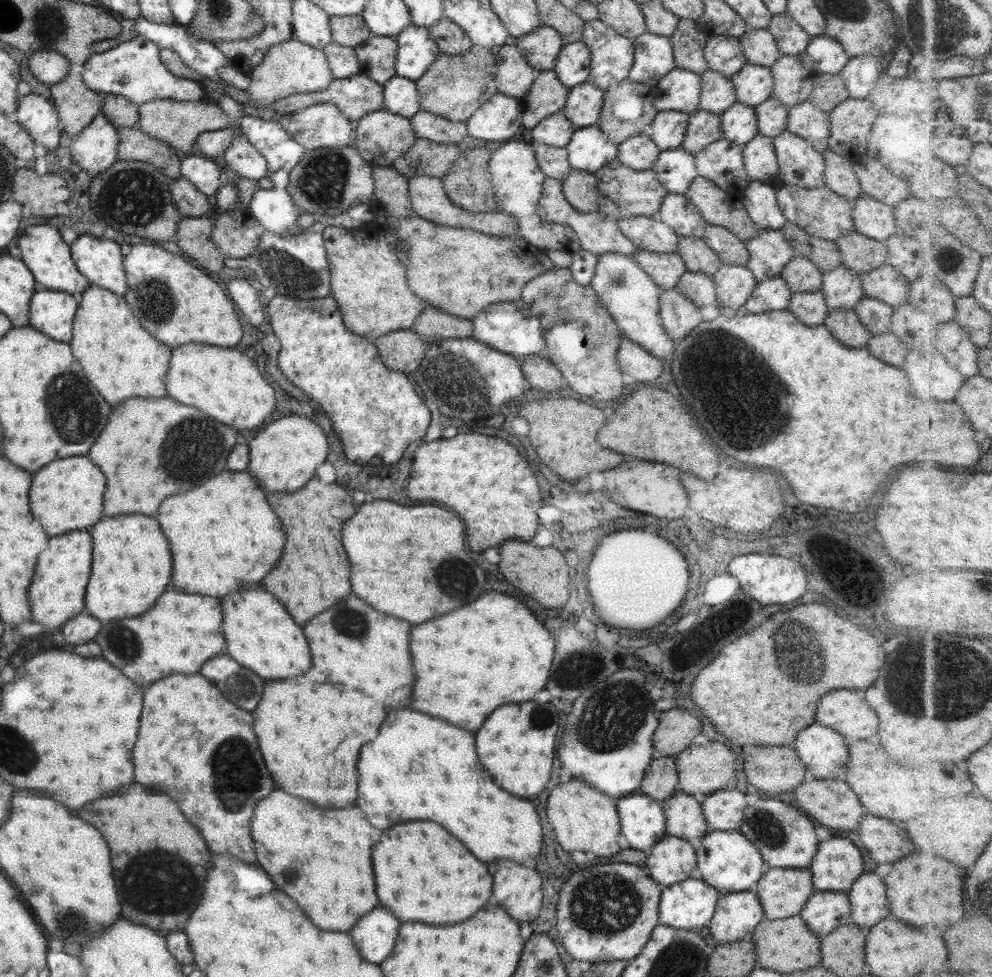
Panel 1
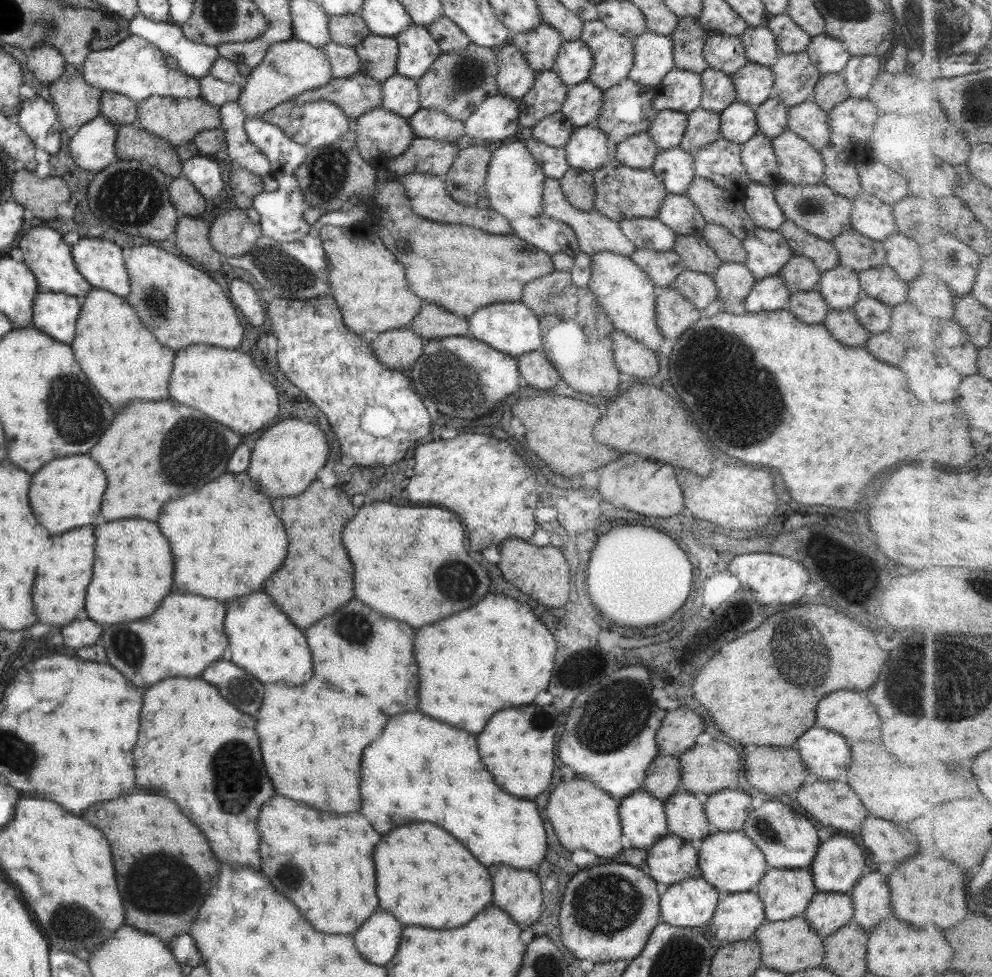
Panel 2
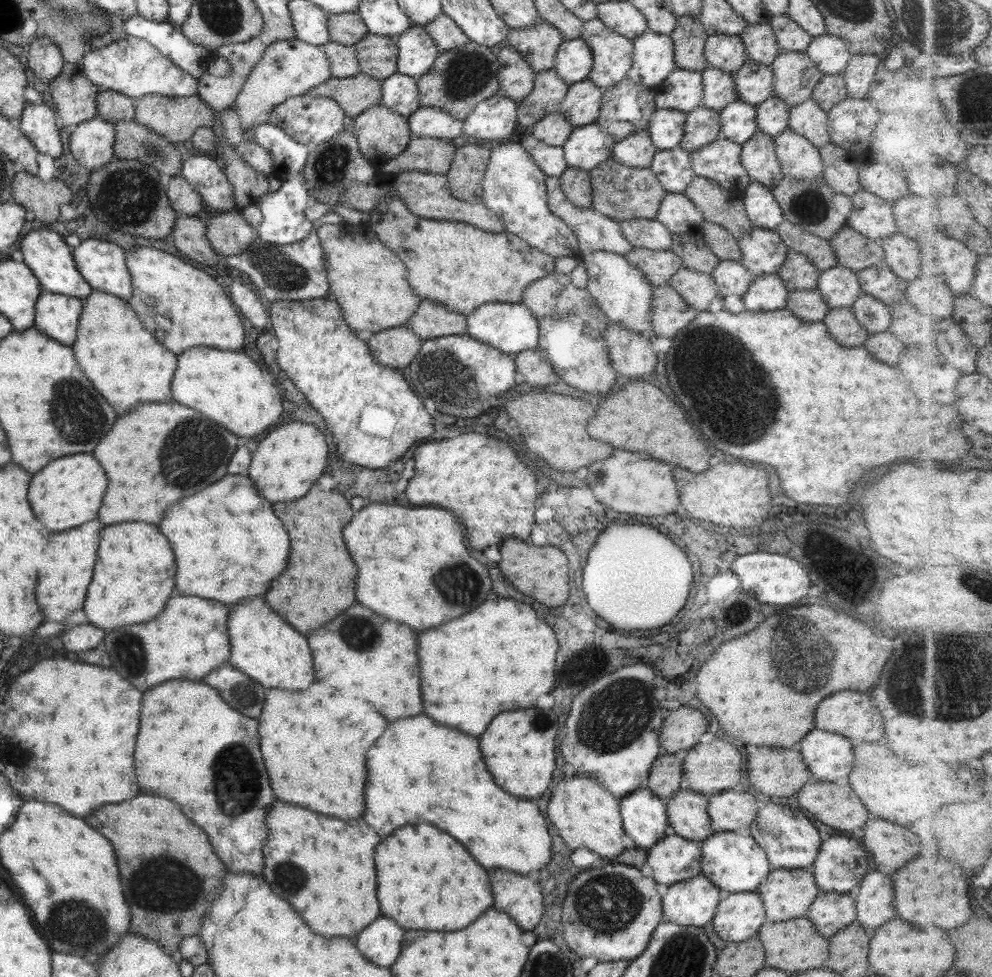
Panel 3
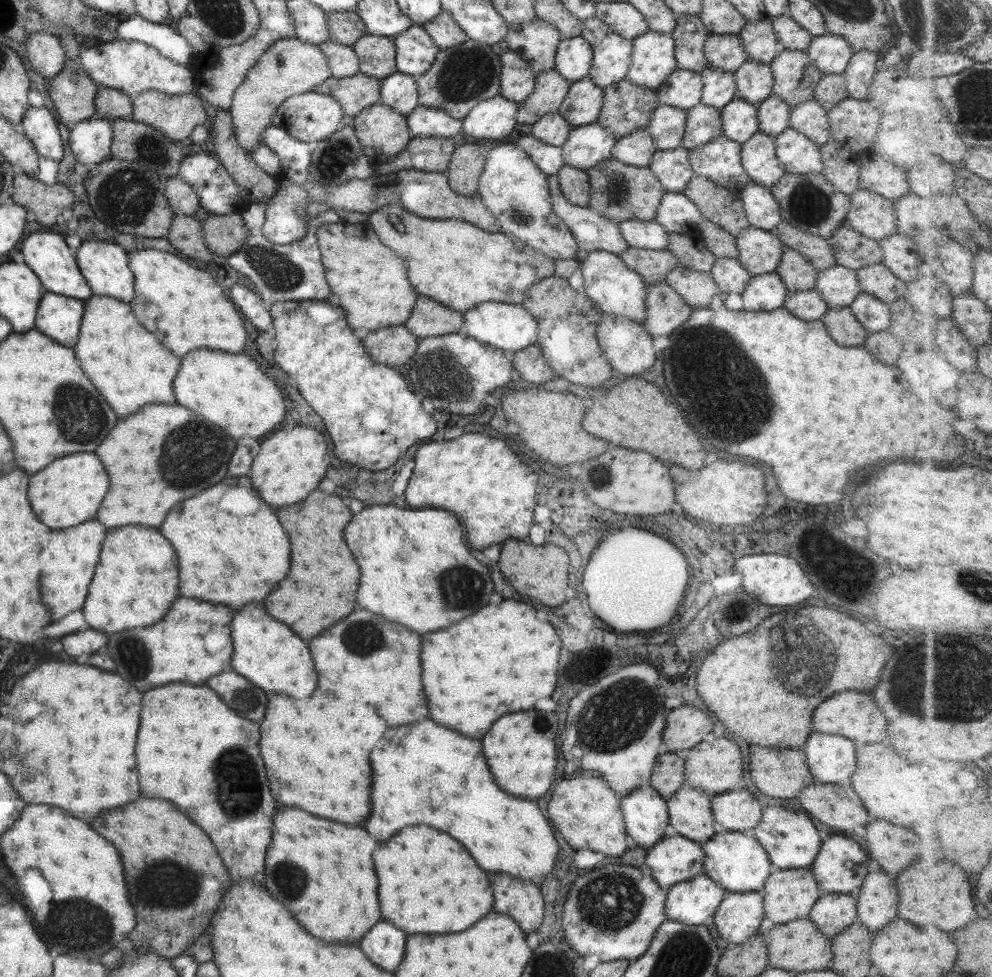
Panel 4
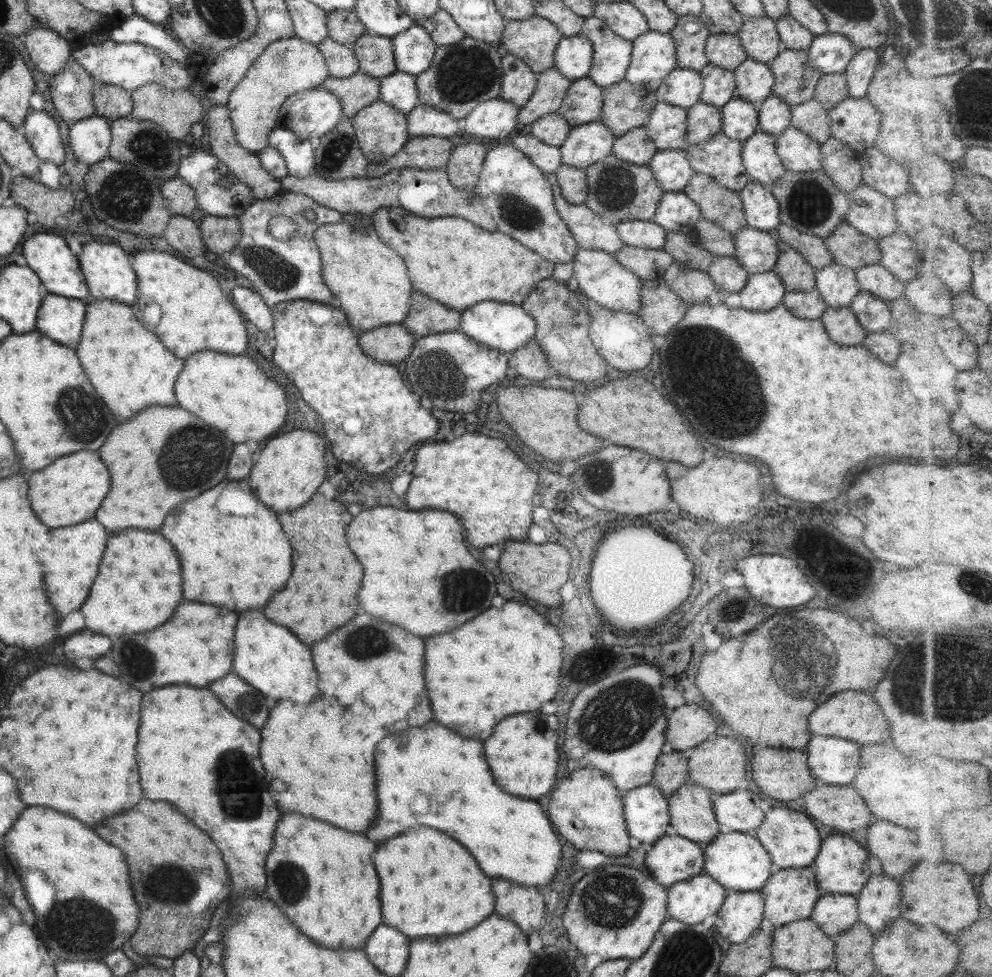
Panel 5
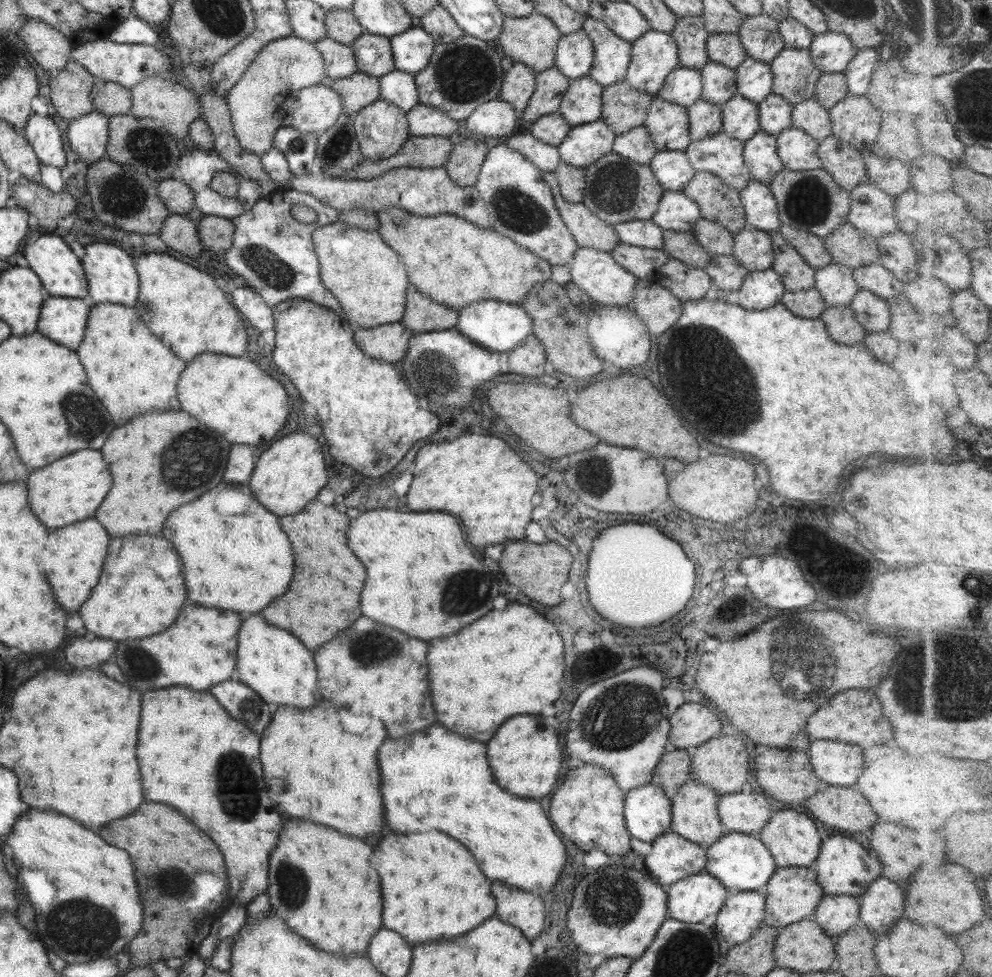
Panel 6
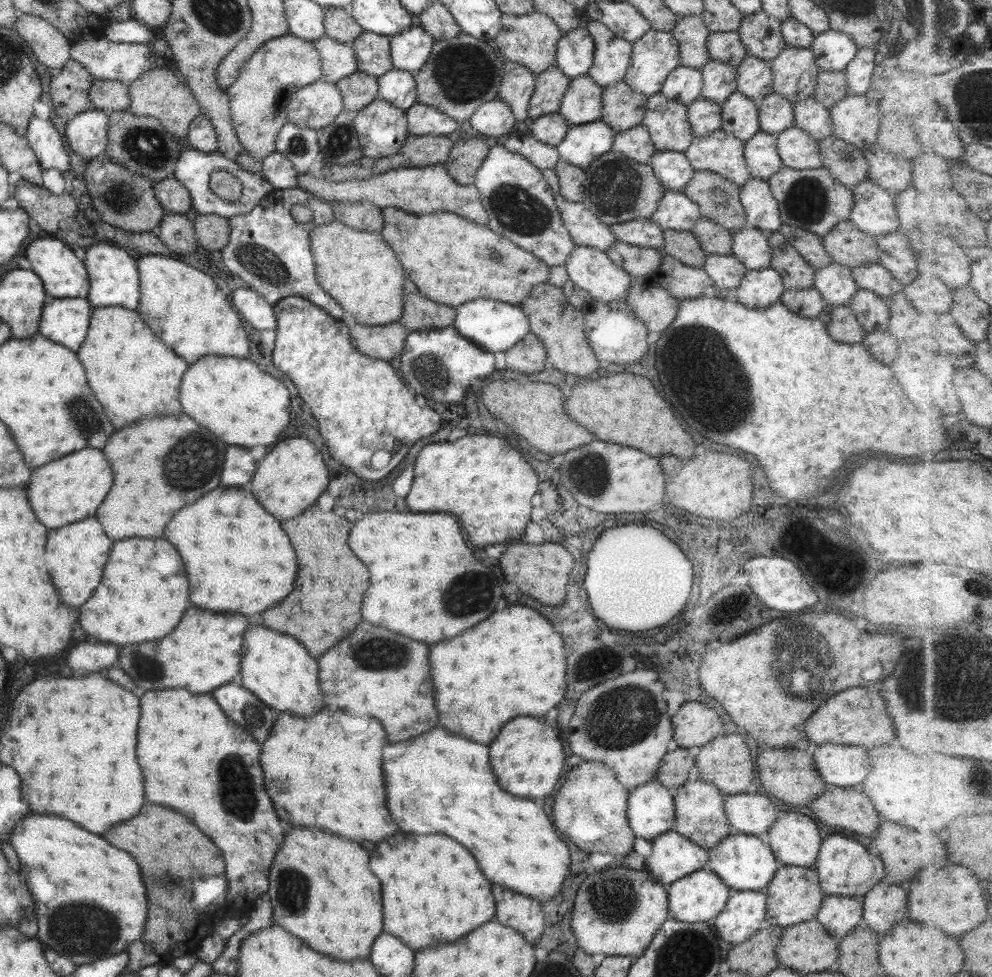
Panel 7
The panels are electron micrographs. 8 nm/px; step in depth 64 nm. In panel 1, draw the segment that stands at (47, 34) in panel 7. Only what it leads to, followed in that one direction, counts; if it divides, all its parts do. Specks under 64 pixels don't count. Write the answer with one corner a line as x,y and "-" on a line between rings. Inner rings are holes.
39,50
28,56
31,74
43,84
48,86
61,82
72,69
73,64
64,56
55,52

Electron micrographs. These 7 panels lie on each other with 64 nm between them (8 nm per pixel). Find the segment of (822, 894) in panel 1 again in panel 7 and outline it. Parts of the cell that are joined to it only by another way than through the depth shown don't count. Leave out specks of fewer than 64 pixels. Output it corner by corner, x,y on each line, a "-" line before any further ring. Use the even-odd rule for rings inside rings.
839,895
823,896
821,906
813,920
821,923
821,926
837,940
842,939
855,926
862,925
862,903
861,900
854,897
844,897

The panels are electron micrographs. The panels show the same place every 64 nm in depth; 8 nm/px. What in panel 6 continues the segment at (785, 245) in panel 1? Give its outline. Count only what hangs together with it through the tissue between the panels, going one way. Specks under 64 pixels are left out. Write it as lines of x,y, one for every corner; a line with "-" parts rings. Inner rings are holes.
745,227
733,233
732,256
748,272
767,270
773,262
771,239
766,232

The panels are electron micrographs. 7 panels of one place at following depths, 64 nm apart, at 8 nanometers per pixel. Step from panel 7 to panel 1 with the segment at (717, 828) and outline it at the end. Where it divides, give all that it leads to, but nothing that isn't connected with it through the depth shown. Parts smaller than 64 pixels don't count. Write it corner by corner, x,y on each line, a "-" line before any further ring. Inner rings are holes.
676,791
660,805
664,814
665,836
670,835
695,843
710,831
701,812
700,804
692,797

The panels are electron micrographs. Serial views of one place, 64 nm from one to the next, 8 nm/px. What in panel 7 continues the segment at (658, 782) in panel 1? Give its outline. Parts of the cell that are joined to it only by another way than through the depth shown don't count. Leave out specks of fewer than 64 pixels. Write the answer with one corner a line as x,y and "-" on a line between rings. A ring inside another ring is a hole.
687,749
667,751
657,765
655,780
673,794
686,782
688,770
694,766
694,757

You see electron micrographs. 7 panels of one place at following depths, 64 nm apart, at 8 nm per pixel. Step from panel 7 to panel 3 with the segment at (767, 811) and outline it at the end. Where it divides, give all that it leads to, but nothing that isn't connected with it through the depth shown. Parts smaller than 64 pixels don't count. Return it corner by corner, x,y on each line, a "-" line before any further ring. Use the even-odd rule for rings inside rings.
728,789
713,794
708,799
706,806
712,833
733,832
733,830
737,830
741,826
748,826
758,810
755,806
756,798
751,794
755,794
755,792
752,793
751,790
749,794
739,794
739,792
733,792
733,790

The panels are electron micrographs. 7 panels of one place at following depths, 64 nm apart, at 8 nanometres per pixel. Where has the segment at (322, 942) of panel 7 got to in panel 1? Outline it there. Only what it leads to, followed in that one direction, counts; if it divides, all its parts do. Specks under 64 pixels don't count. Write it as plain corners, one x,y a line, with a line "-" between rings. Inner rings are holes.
273,790
261,798
251,814
250,830
257,864
297,906
313,918
311,924
321,930
343,931
355,924
367,910
377,906
371,886
371,846
381,832
365,822
357,808
321,810
303,798
-
331,830
331,850
329,836
-
275,854
275,856
265,856
-
281,872
281,874
279,874

